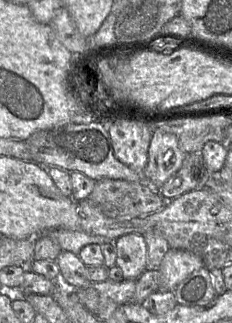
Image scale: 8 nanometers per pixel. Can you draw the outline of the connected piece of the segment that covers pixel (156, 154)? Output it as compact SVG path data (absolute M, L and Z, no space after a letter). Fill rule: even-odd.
M155 128L149 146L147 166L143 171L144 181L158 191L179 170L185 157L186 153L179 147L174 134Z

